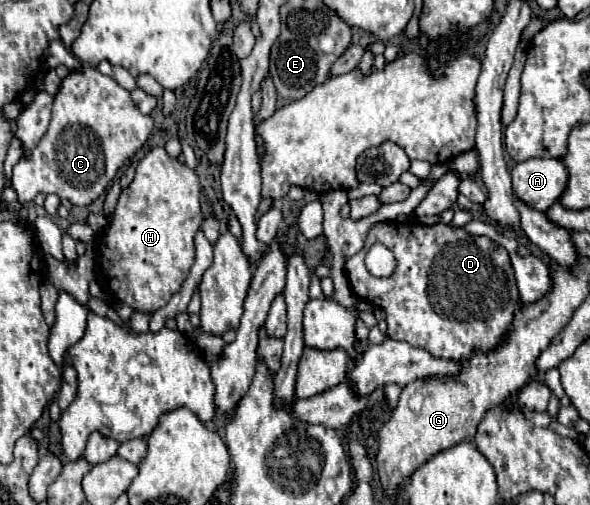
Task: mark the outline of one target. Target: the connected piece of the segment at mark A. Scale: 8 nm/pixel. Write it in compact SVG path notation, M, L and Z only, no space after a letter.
M527 159L511 169L511 179L519 201L547 211L565 191L567 169L559 159Z

